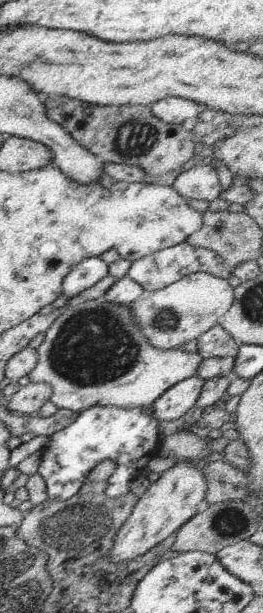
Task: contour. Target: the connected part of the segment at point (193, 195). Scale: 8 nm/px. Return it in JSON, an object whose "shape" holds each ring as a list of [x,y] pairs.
{"shape":[[[213,165],[192,166],[179,173],[173,188],[185,199],[214,201],[222,193],[222,183]]]}

